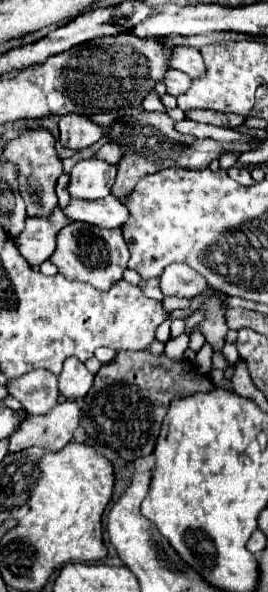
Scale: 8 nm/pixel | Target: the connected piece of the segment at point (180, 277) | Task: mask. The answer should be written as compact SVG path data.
M170 264L170 268L166 268L160 278L160 290L164 296L176 298L194 298L202 292L214 292L222 302L226 302L228 298L224 292L210 288L206 278L198 276L198 272L194 272L186 264Z

